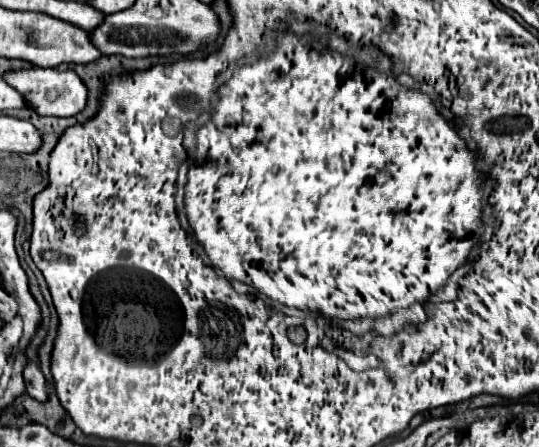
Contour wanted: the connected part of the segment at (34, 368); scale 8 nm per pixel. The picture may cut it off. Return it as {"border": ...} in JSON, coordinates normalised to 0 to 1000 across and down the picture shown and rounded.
{"border":[[[52,805],[45,828],[41,828],[41,841],[45,841],[45,859],[48,859],[48,877],[67,890],[67,895],[85,895],[85,872],[82,872],[82,841],[71,823],[71,814],[63,805]]]}

